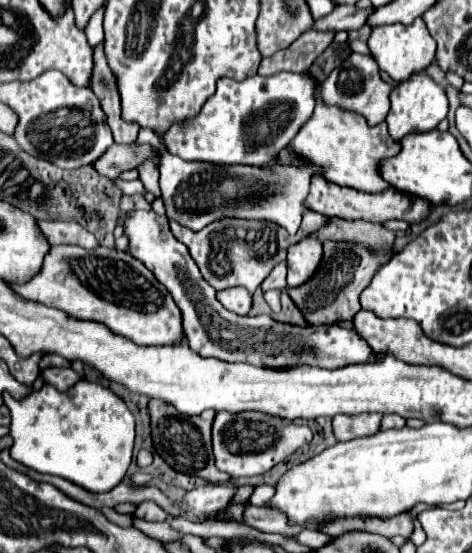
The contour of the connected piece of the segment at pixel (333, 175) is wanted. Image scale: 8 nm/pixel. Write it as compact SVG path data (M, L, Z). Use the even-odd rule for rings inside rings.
M314 80L314 82L316 82L314 114L298 130L298 134L290 142L290 148L298 156L320 166L324 178L328 178L330 182L336 182L340 186L348 186L348 188L356 188L356 190L364 190L364 192L372 192L372 194L390 188L390 184L378 172L378 162L382 158L390 158L396 152L400 152L400 144L390 138L390 134L386 130L386 122L382 122L378 126L368 126L364 116L360 116L352 110L324 104L324 100L320 98L320 80Z

